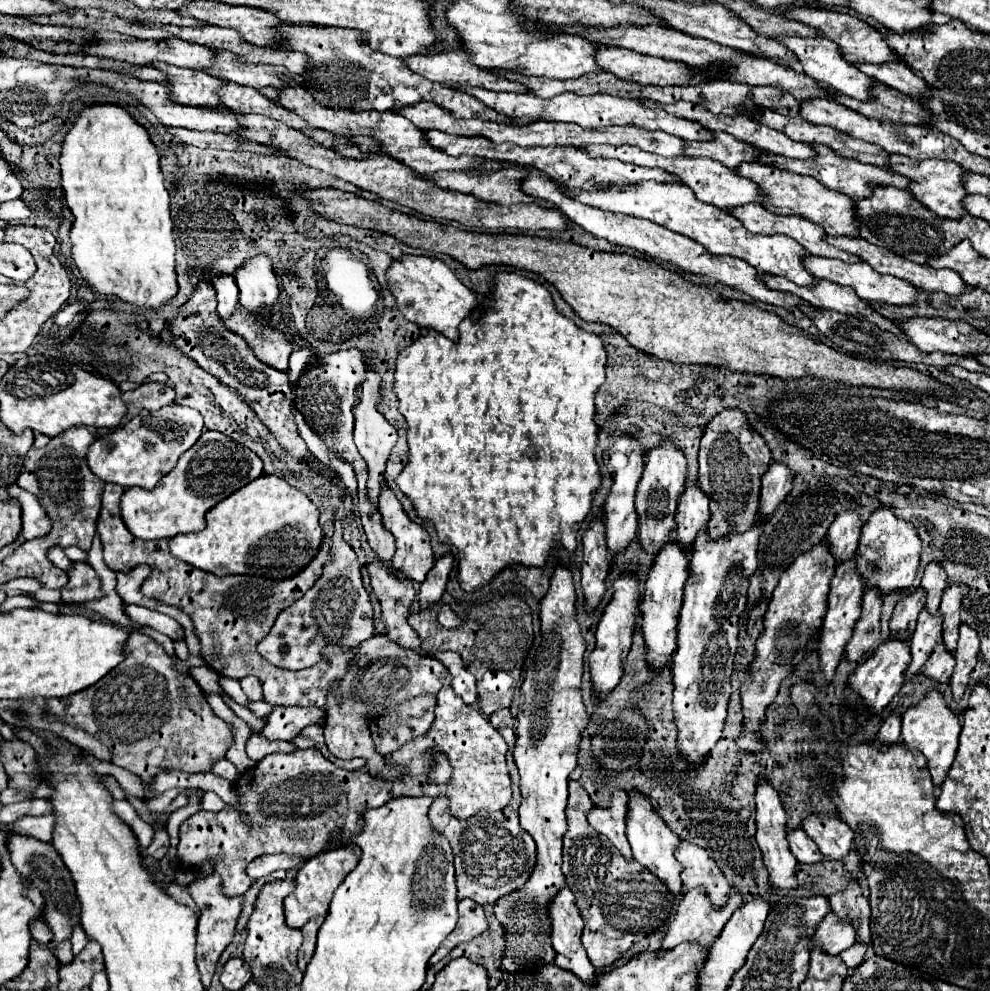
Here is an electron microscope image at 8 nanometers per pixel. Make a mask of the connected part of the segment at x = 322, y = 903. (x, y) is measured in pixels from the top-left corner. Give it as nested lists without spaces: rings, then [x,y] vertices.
[[[347,844],[347,846],[339,846],[339,848],[329,848],[329,850],[321,852],[319,856],[305,860],[303,866],[297,870],[295,890],[285,898],[285,920],[287,920],[287,924],[291,928],[301,928],[313,916],[327,914],[333,892],[345,880],[345,876],[357,866],[359,858],[361,858],[361,850],[357,848],[357,844]]]

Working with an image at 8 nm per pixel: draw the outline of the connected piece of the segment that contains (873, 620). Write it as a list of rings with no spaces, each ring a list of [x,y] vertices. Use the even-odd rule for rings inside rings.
[[[869,588],[869,592],[863,598],[863,610],[861,618],[857,620],[853,628],[853,638],[849,640],[845,654],[851,662],[859,660],[869,648],[879,646],[881,642],[881,606],[883,606],[883,594],[877,588]]]

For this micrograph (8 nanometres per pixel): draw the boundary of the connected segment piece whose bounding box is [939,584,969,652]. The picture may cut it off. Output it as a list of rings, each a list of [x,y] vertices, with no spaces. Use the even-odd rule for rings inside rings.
[[[957,584],[957,586],[949,586],[943,594],[941,600],[941,608],[939,612],[943,614],[943,642],[947,644],[947,648],[951,648],[951,652],[957,646],[957,638],[959,638],[959,614],[961,614],[961,606],[963,606],[963,598],[969,594],[967,586]]]

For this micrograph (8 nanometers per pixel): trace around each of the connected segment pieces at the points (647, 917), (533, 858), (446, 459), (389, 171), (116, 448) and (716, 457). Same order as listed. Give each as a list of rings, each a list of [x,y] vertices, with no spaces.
[[[571,780],[569,782],[569,804],[567,804],[567,810],[565,810],[565,814],[567,814],[567,834],[563,838],[563,874],[565,874],[567,886],[571,888],[571,892],[575,892],[579,912],[585,920],[585,930],[583,930],[581,942],[587,950],[587,956],[589,956],[591,964],[595,968],[603,968],[603,966],[611,966],[635,942],[643,940],[645,936],[649,936],[657,928],[665,926],[671,920],[671,916],[675,916],[677,896],[673,896],[669,892],[669,888],[663,880],[659,880],[655,874],[651,874],[639,862],[627,860],[615,848],[611,848],[611,858],[609,858],[609,864],[605,866],[605,836],[597,834],[587,822],[587,814],[592,806],[592,800],[585,788],[579,782]]]
[[[501,708],[489,716],[491,724],[501,732],[505,738],[509,752],[507,752],[507,768],[511,774],[511,786],[513,786],[513,798],[501,812],[493,814],[475,814],[467,820],[455,820],[445,806],[443,798],[435,798],[429,808],[429,822],[433,830],[443,834],[455,856],[455,880],[457,880],[457,898],[471,898],[477,904],[495,904],[499,898],[519,890],[527,878],[531,876],[535,864],[537,864],[537,846],[529,832],[525,832],[517,818],[517,808],[521,804],[519,794],[519,774],[513,760],[513,748],[515,748],[515,722],[509,712],[509,708]]]
[[[497,272],[491,280],[489,294],[483,296],[477,306],[479,308],[475,308],[475,312],[459,324],[457,342],[445,338],[443,334],[435,330],[427,330],[427,334],[419,336],[411,346],[399,352],[397,370],[395,370],[395,394],[399,398],[399,410],[409,424],[409,432],[407,432],[409,462],[395,482],[405,492],[405,496],[413,502],[417,514],[423,518],[429,518],[435,524],[439,542],[455,544],[455,548],[459,550],[459,582],[461,582],[461,588],[467,592],[473,592],[477,586],[487,584],[507,564],[543,566],[555,542],[563,542],[563,546],[569,552],[575,550],[579,524],[589,514],[591,494],[601,484],[599,466],[595,462],[597,424],[595,424],[593,400],[595,400],[597,388],[605,382],[605,364],[607,364],[607,352],[603,348],[601,336],[587,332],[579,328],[573,320],[561,316],[555,310],[551,292],[543,284],[531,278],[525,278],[515,272]]]
[[[239,114],[239,120],[243,120],[245,132],[241,134],[243,138],[249,138],[259,144],[267,144],[273,148],[279,148],[285,156],[291,156],[307,166],[319,168],[327,174],[333,174],[337,178],[343,178],[359,188],[365,188],[369,192],[375,192],[381,198],[387,198],[391,202],[397,202],[401,206],[407,206],[415,212],[421,212],[425,216],[433,218],[445,218],[445,220],[455,220],[467,228],[485,228],[485,230],[509,230],[509,228],[519,228],[519,230],[567,230],[573,226],[571,220],[561,210],[555,208],[541,208],[537,202],[531,204],[513,204],[513,206],[503,206],[495,202],[485,202],[479,200],[471,194],[463,194],[457,190],[447,190],[437,186],[433,180],[423,178],[419,172],[411,170],[403,162],[387,156],[387,154],[367,154],[361,160],[355,158],[345,158],[339,152],[325,148],[321,144],[315,144],[313,138],[305,136],[303,132],[289,128],[287,124],[281,124],[279,120],[259,116],[259,114]]]
[[[169,404],[159,410],[143,410],[125,426],[97,438],[87,452],[87,464],[103,482],[151,490],[167,472],[171,472],[171,468],[175,468],[177,458],[197,442],[201,432],[203,418],[187,406]]]
[[[725,408],[703,428],[699,450],[699,486],[711,498],[711,520],[707,524],[711,536],[723,536],[723,532],[729,532],[729,526],[737,526],[739,532],[745,532],[753,524],[759,506],[761,476],[769,462],[771,450],[767,448],[763,436],[751,428],[749,418],[741,408]]]

